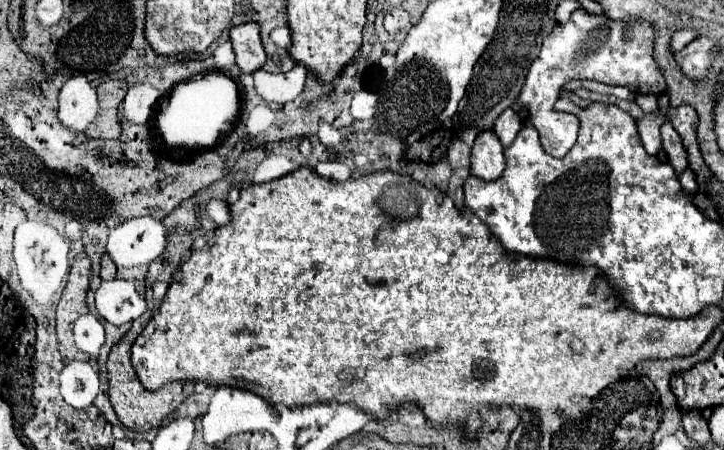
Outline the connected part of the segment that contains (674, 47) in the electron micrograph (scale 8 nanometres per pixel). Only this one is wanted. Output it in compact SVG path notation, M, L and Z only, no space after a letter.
M681 29L675 31L671 37L671 51L681 51L685 45L689 45L697 37L695 29Z

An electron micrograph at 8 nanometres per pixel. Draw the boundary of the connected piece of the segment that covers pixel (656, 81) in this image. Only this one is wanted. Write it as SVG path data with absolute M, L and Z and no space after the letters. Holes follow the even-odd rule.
M579 9L571 15L571 19L563 25L555 25L549 33L547 41L543 41L539 57L531 63L525 85L511 105L513 111L521 113L539 133L545 151L553 157L563 157L577 141L579 119L571 113L555 111L553 105L559 99L559 91L567 81L573 79L593 79L607 85L621 85L639 93L665 93L665 81L651 57L653 51L653 35L647 23L623 23L613 21L605 15L589 15ZM621 29L631 29L631 39L623 41Z

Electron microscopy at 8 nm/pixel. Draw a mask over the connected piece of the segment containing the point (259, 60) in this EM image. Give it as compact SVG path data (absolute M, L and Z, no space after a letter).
M257 23L231 27L231 43L233 43L237 65L243 73L253 73L263 67L265 51L261 47Z

